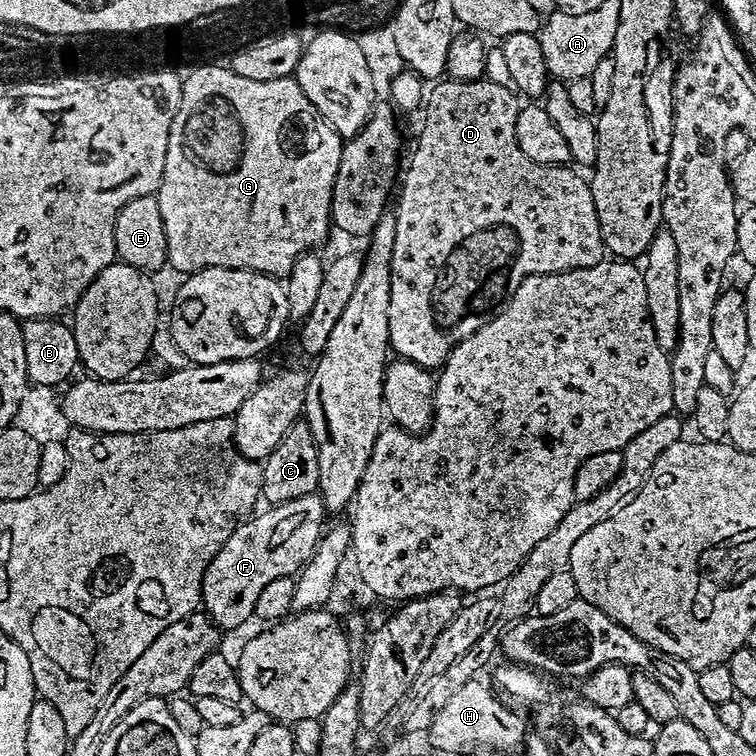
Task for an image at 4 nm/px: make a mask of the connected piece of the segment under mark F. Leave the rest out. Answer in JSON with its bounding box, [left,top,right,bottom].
[199,495,326,630]

